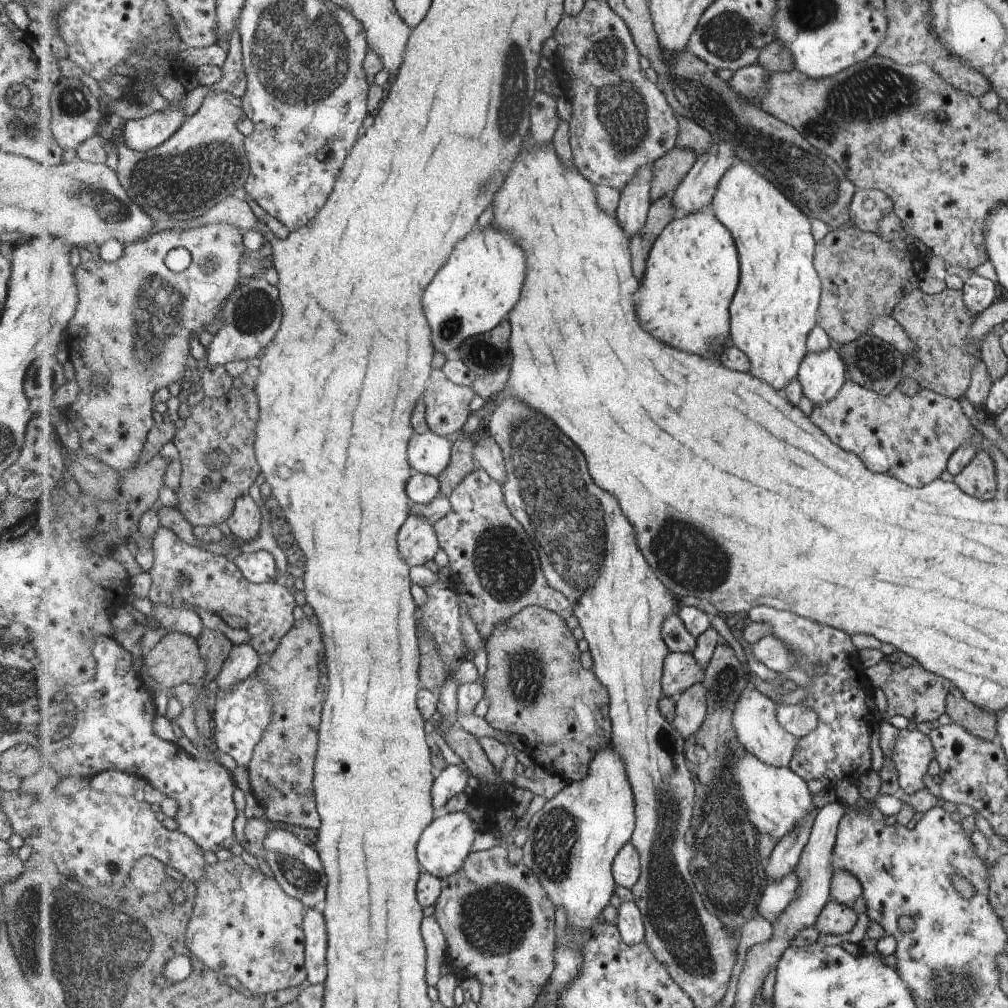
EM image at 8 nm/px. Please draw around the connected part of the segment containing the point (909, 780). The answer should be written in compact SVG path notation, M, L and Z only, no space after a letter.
M915 726L899 729L891 758L898 776L900 792L910 795L925 788L923 776L927 772L927 765L934 758L928 735L919 732Z

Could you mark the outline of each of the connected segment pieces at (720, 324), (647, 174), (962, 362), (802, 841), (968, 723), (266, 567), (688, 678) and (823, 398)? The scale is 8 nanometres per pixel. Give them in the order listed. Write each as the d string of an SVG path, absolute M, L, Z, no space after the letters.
M707 210L674 220L657 239L651 249L645 276L635 294L637 314L641 326L661 342L673 348L714 360L713 352L732 336L730 306L740 285L740 254L732 231Z
M655 164L642 166L621 192L618 221L629 237L638 233L648 221L652 205L652 182Z
M943 289L928 295L920 290L912 290L893 309L891 316L904 328L907 336L914 342L916 349L911 355L903 355L903 378L913 379L921 389L929 389L940 395L957 399L963 395L971 380L972 366L980 358L981 341L973 343L968 340L968 330L976 316L970 314L961 301L961 289Z
M813 809L792 831L789 831L789 834L776 843L769 858L770 862L766 862L769 883L797 870L802 852L810 841L818 814L819 809Z
M951 687L945 704L945 713L951 723L961 725L973 736L978 736L984 741L995 740L995 716L969 702L958 688Z
M242 549L233 559L243 574L254 583L266 583L275 581L276 576L281 574L278 570L276 558L268 550L249 552Z
M669 653L664 660L662 687L665 696L678 699L688 688L703 680L705 669L694 657L694 653Z
M837 346L821 352L809 351L798 372L804 394L815 405L827 402L837 396L849 379L846 364Z

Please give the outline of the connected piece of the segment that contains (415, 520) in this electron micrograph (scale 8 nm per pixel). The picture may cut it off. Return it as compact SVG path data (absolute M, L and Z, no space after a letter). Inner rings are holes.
M408 515L397 540L400 555L409 566L427 564L441 548L434 524L417 515Z

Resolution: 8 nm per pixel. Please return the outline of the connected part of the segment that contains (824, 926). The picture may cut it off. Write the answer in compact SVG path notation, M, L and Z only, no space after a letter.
M836 900L829 901L816 919L815 927L823 934L847 934L857 924L857 914L851 907Z

